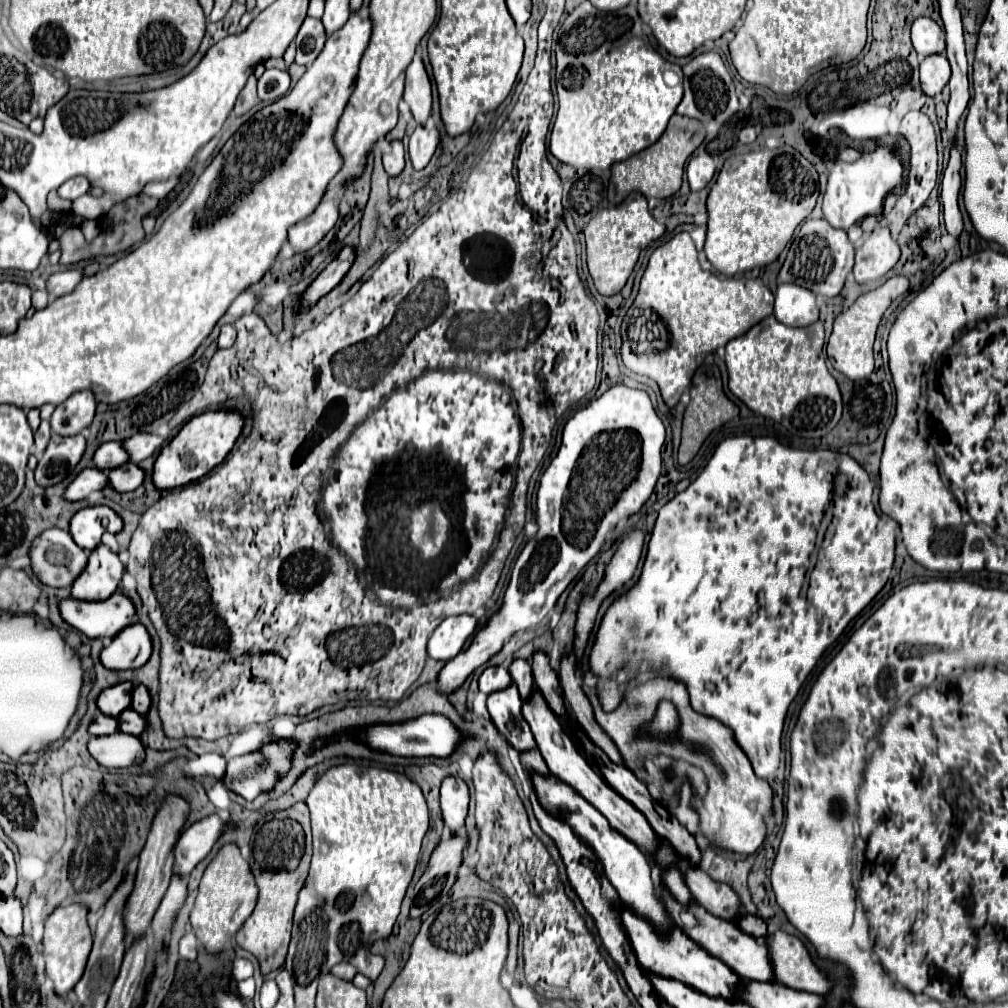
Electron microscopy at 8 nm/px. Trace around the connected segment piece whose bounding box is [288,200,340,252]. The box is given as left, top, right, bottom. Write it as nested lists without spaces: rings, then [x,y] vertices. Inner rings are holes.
[[[336,200],[320,202],[320,206],[308,218],[304,218],[302,222],[294,224],[288,230],[288,240],[294,246],[294,250],[304,252],[316,246],[326,236],[326,232],[336,224],[338,216],[340,216],[340,210]]]

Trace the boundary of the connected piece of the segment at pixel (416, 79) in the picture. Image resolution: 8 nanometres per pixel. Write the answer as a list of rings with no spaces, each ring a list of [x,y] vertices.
[[[420,50],[416,52],[412,64],[406,70],[406,90],[404,90],[404,100],[408,102],[414,120],[424,126],[426,120],[432,114],[432,92],[430,92],[430,80],[422,64]]]

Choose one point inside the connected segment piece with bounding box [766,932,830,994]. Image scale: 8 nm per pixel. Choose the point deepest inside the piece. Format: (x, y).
(791, 963)

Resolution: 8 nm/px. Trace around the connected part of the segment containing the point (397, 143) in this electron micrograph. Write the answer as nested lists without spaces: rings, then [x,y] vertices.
[[[392,140],[390,146],[392,146],[390,152],[382,154],[382,162],[384,162],[386,172],[390,176],[396,176],[404,168],[404,148],[402,148],[402,140]]]

